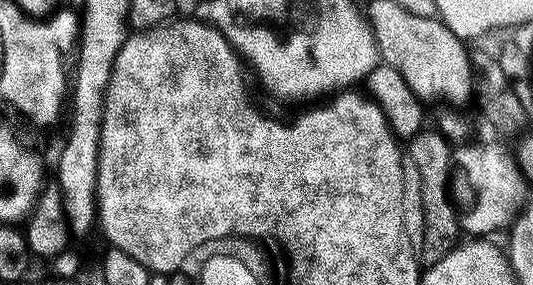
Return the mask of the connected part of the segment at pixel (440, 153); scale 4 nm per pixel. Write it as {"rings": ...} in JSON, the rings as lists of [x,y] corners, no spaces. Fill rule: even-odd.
{"rings":[[[424,130],[411,137],[405,152],[410,163],[411,160],[415,163],[415,172],[419,175],[419,200],[423,203],[421,260],[430,266],[441,262],[461,240],[459,209],[453,199],[453,148],[442,132]]]}

